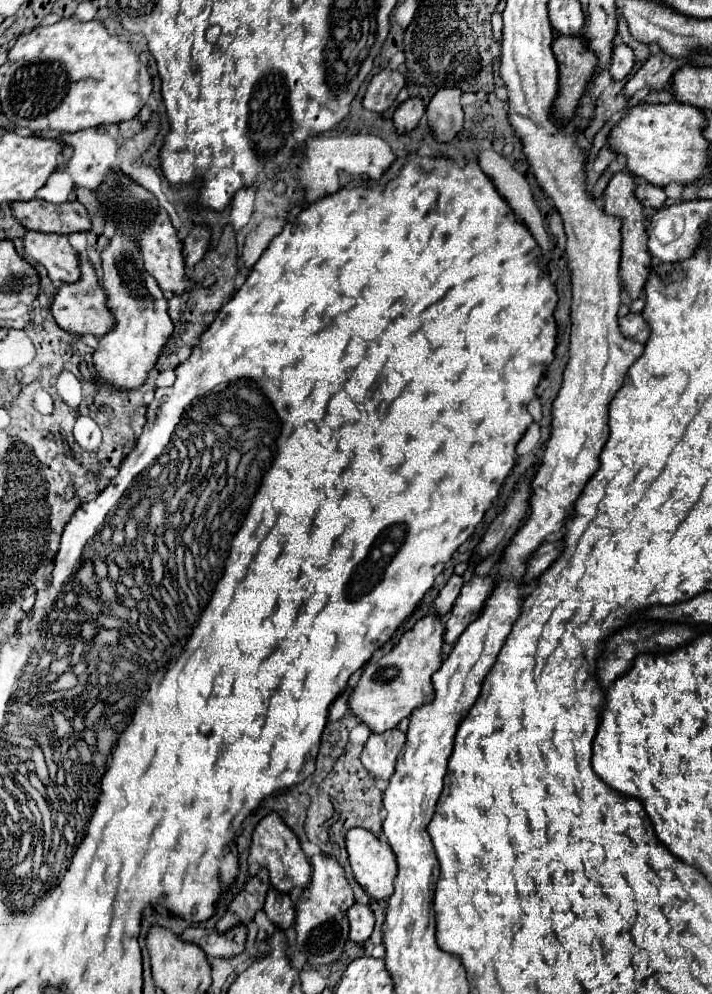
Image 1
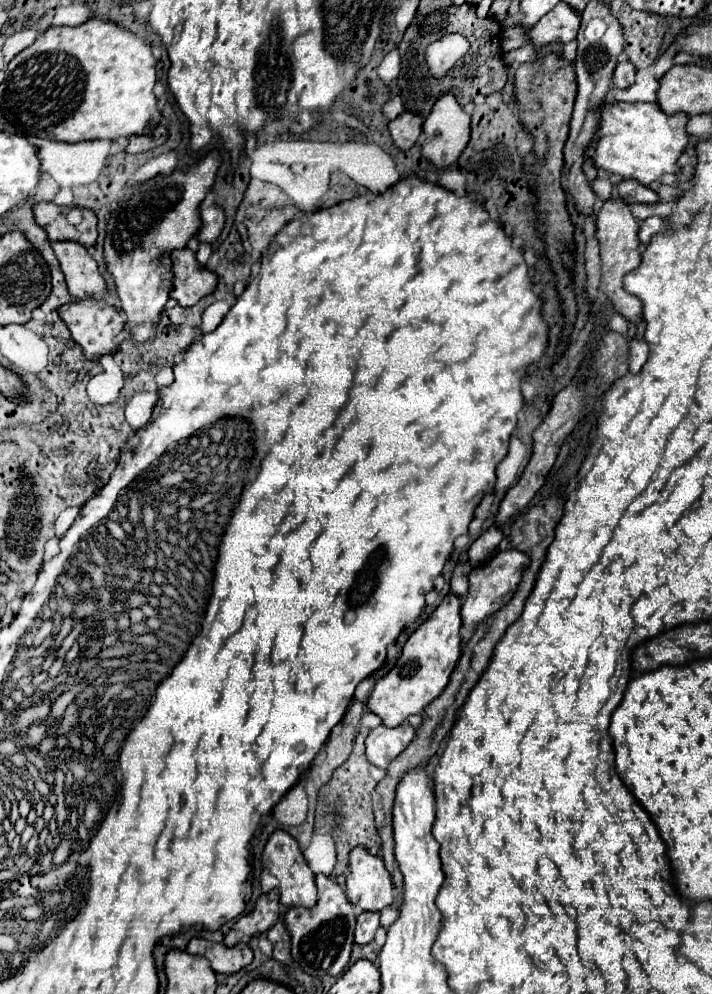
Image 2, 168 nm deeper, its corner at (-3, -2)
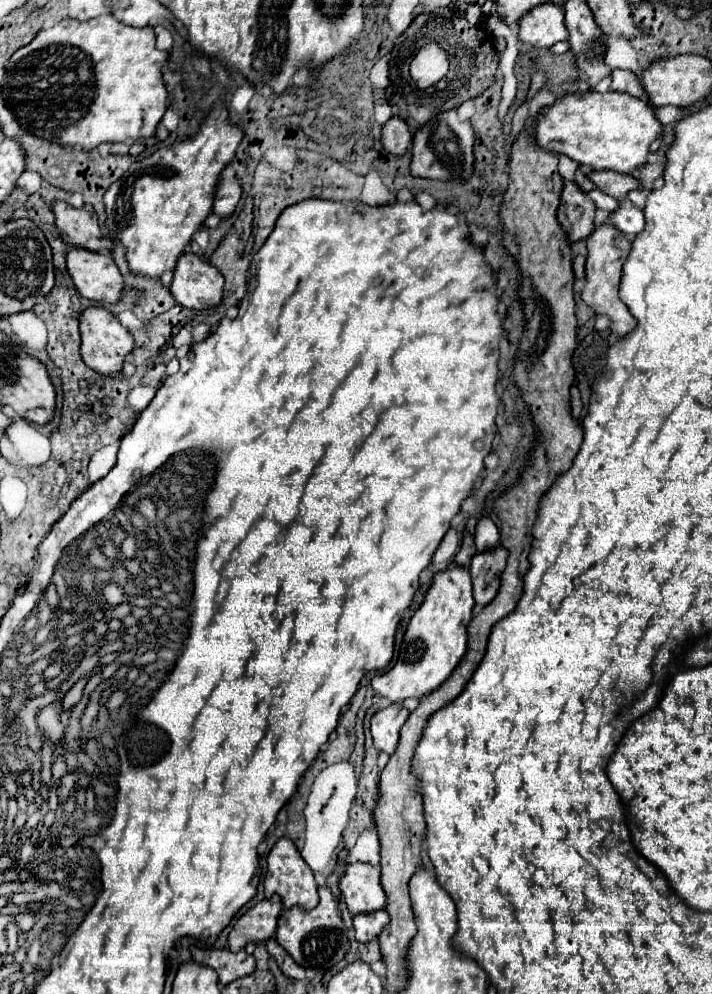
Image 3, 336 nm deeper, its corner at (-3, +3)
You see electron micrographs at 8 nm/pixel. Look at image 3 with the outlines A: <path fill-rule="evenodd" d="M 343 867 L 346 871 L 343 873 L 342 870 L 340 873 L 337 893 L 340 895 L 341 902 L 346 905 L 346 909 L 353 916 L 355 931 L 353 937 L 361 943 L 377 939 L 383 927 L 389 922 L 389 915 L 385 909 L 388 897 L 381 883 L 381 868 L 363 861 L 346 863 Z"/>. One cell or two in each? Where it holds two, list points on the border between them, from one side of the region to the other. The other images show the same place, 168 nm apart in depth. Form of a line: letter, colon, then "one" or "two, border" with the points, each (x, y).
A: two, border (384, 908), (368, 912), (352, 915)

